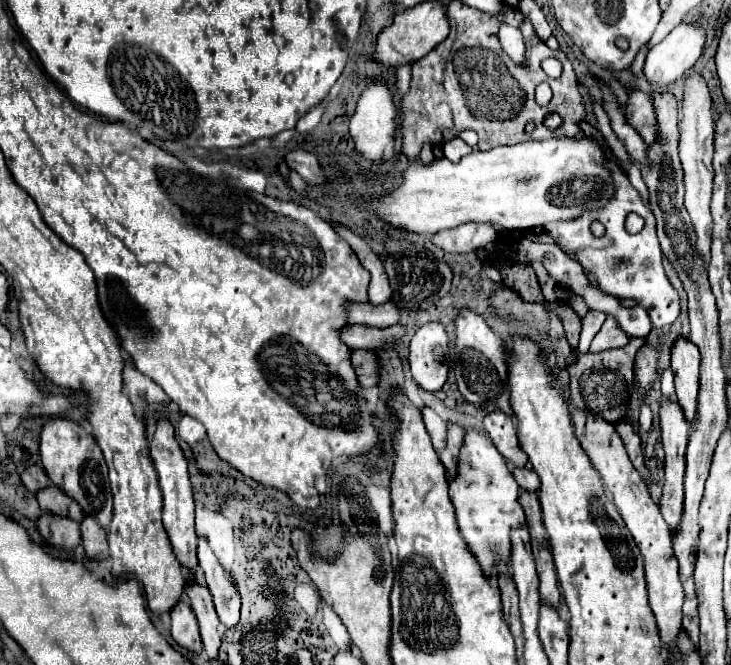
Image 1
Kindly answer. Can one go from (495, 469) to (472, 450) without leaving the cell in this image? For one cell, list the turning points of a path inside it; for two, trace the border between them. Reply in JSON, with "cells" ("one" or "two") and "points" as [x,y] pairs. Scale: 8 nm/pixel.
{"cells":"one","points":[[481,448]]}

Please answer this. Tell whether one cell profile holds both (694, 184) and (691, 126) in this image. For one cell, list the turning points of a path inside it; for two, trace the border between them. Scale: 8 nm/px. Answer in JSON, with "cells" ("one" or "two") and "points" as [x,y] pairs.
{"cells":"one","points":[[689,155]]}

